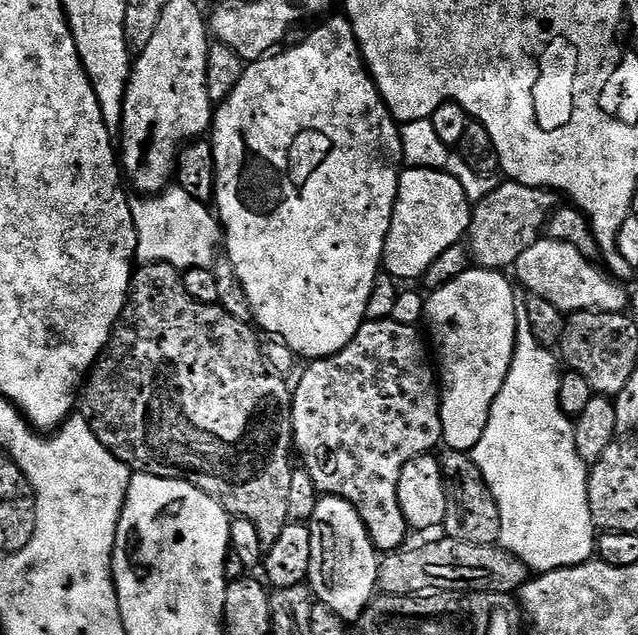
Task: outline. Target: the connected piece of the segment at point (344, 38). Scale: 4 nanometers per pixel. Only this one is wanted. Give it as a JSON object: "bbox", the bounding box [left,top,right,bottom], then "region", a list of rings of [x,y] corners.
{"bbox":[211,17,403,361],"region":[[[344,17],[333,18],[326,18],[322,27],[315,28],[306,43],[248,64],[243,77],[239,77],[239,85],[235,85],[235,89],[231,89],[229,96],[216,108],[211,124],[211,142],[217,166],[215,214],[223,228],[224,254],[231,261],[239,281],[243,281],[256,326],[262,332],[265,330],[269,337],[285,343],[305,361],[326,359],[339,353],[367,321],[367,300],[371,298],[375,277],[383,267],[385,242],[403,170],[401,127],[387,109],[365,60],[361,58],[361,47],[357,44],[353,26]]]}

